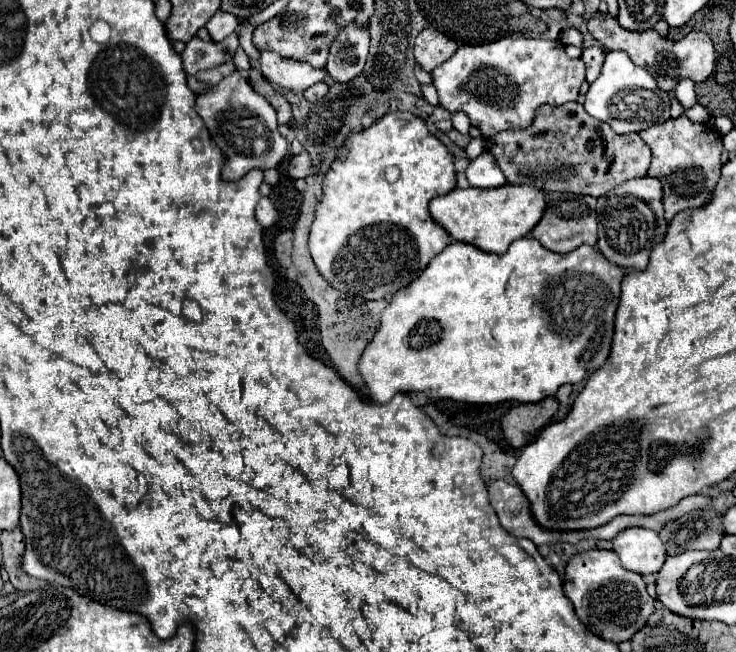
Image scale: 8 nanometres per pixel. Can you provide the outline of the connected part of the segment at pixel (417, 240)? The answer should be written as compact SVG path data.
M390 112L368 130L350 134L324 178L322 200L318 202L310 230L308 246L316 268L336 290L366 300L382 300L400 288L406 288L424 272L428 262L450 244L450 234L432 220L428 202L434 196L452 192L454 188L454 160L446 146L428 132L422 118L410 112Z

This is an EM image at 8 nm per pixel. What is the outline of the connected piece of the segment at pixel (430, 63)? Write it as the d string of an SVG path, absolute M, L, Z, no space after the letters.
M424 28L416 38L414 58L426 72L432 72L434 66L438 66L446 58L450 58L456 52L456 48L458 48L458 44L454 40L450 40L448 36L440 34L434 28Z

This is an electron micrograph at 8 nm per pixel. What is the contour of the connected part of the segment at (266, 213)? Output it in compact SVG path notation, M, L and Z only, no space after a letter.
M262 198L258 208L256 208L256 220L264 226L264 228L270 228L276 224L278 220L278 212L274 208L274 204L270 202L270 198Z

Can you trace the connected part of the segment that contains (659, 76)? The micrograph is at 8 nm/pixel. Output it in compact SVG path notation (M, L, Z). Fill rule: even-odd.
M596 12L590 20L588 20L588 32L610 52L610 50L624 50L630 60L636 66L642 66L656 82L658 86L668 92L676 86L678 80L682 78L690 78L692 82L704 82L712 70L714 70L714 46L712 40L708 38L708 34L704 32L690 32L686 34L682 40L668 40L662 38L656 30L626 30L622 28L616 18L604 14L604 12Z

